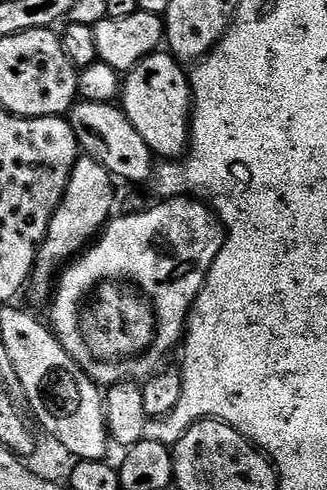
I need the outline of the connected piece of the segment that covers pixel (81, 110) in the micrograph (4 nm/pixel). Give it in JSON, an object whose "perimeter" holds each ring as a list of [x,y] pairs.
{"perimeter":[[[84,100],[72,106],[69,119],[80,149],[90,159],[105,166],[105,170],[110,172],[112,177],[120,181],[121,179],[128,180],[131,184],[137,183],[138,180],[150,181],[152,179],[157,167],[156,157],[145,142],[145,138],[141,138],[141,134],[133,130],[133,122],[129,122],[122,107],[114,103],[102,104]]]}

